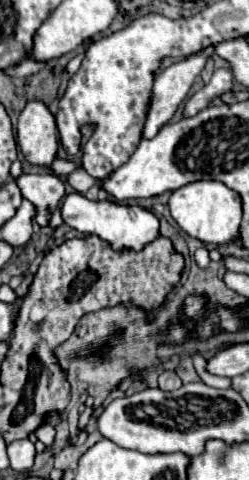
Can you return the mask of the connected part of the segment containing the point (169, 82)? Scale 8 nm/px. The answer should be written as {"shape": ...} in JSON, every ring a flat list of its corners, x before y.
{"shape":[[206,48,156,74,152,102,150,102,148,120,146,120,142,138,154,138,158,130,166,122,170,122,170,118,174,116,180,102,186,98,194,78,200,74,210,54,212,54,212,48]]}

